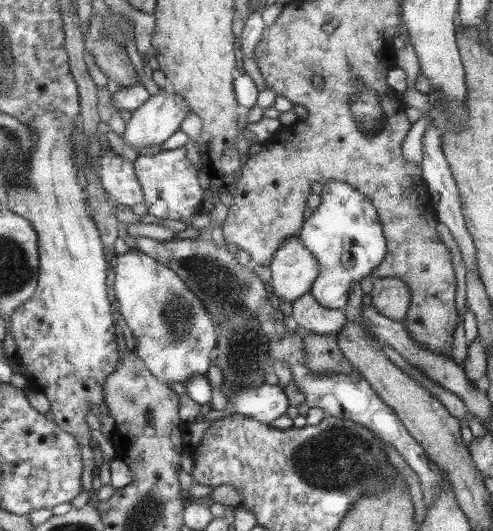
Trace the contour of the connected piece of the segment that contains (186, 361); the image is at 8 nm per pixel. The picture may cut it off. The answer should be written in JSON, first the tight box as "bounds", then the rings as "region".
{"bounds":[115,249,218,383],"region":[[[130,249],[124,255],[116,256],[115,294],[120,305],[120,313],[136,337],[135,352],[146,364],[154,377],[160,381],[181,381],[185,383],[190,376],[206,375],[214,350],[217,347],[218,328],[210,318],[204,302],[192,293],[178,274],[163,262],[152,258],[140,250]]]}

